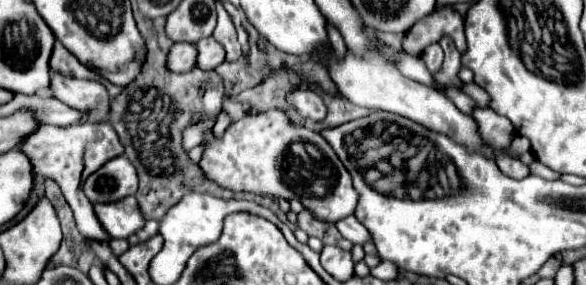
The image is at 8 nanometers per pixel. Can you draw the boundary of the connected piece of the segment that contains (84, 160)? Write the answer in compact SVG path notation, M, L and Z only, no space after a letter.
M88 122L88 124L66 126L66 128L42 126L42 130L36 130L30 138L24 138L22 146L16 146L16 148L24 150L24 154L30 156L34 174L42 174L44 178L52 178L60 184L60 188L74 212L80 234L86 238L92 238L92 240L108 242L110 238L106 238L106 230L102 230L102 224L98 224L98 218L94 218L92 204L82 194L82 184L88 178L88 174L98 170L110 158L122 154L122 146L118 142L114 128L108 122L100 122L100 124Z

